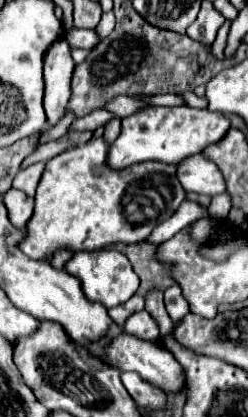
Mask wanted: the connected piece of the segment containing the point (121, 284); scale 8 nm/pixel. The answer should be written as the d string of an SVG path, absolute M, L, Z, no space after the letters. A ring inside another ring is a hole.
M95 249L95 251L79 251L73 255L73 259L65 265L65 269L73 275L77 275L83 283L83 291L89 297L89 301L99 301L107 309L123 305L127 299L131 299L139 287L139 277L135 275L129 259L115 249Z

